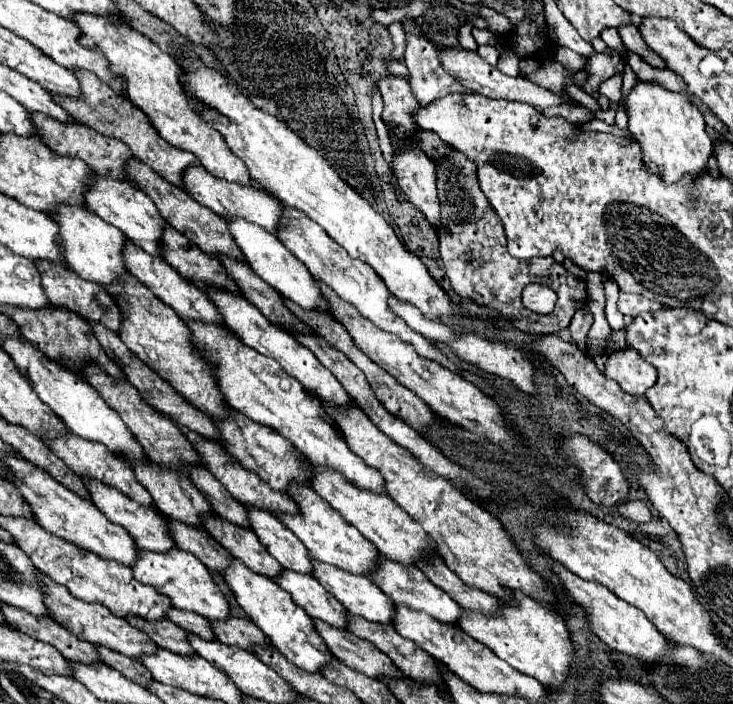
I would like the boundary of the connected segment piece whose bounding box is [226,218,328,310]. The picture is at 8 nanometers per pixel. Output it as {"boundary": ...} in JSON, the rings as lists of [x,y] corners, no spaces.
{"boundary":[[[230,218],[226,222],[228,222],[228,232],[230,232],[232,240],[240,248],[240,252],[244,254],[250,268],[264,282],[268,282],[284,298],[290,298],[292,302],[300,304],[302,308],[324,308],[324,310],[328,310],[328,306],[324,304],[324,298],[318,292],[318,284],[312,278],[312,274],[308,272],[308,268],[300,260],[296,260],[296,256],[292,256],[288,252],[288,248],[284,248],[284,244],[280,244],[280,240],[274,234],[264,232],[264,228],[252,224],[252,222],[244,220],[244,218]]]}

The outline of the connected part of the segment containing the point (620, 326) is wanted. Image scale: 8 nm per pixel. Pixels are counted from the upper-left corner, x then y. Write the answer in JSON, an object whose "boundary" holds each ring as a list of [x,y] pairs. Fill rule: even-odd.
{"boundary":[[[604,276],[604,292],[605,292],[605,316],[606,320],[608,320],[608,324],[610,324],[610,328],[612,330],[624,330],[624,316],[618,312],[618,308],[616,308],[616,300],[619,297],[619,288],[614,280],[606,281],[606,278],[610,278],[610,276]],[[615,286],[615,293],[612,293]]]}

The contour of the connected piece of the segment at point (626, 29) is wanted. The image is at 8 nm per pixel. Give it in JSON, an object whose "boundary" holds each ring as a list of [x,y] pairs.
{"boundary":[[[630,22],[630,24],[626,24],[626,26],[620,26],[618,32],[620,32],[620,38],[622,38],[624,46],[626,46],[630,52],[638,54],[644,62],[648,62],[648,64],[654,66],[654,68],[666,68],[666,62],[664,62],[660,56],[656,56],[656,54],[646,46],[646,42],[644,42],[644,38],[642,38],[642,34],[640,34],[640,30],[638,30],[636,24]]]}

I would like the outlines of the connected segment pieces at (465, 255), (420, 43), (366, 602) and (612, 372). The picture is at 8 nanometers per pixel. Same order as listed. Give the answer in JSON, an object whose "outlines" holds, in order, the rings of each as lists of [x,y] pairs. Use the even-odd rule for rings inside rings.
{"outlines":[[[[452,150],[452,156],[444,164],[436,164],[436,174],[438,174],[438,198],[442,204],[440,214],[444,220],[444,228],[450,228],[448,234],[438,232],[440,258],[444,262],[444,270],[452,290],[460,298],[470,298],[480,306],[496,310],[502,318],[510,320],[516,330],[522,330],[526,334],[554,334],[562,328],[568,328],[574,312],[586,306],[588,294],[584,280],[570,274],[562,264],[554,262],[552,258],[516,260],[514,256],[508,254],[502,220],[488,204],[484,192],[480,192],[476,164],[468,160],[464,154]],[[530,282],[554,288],[554,292],[558,294],[558,302],[552,314],[546,316],[526,314],[520,294],[524,286]]],[[[404,18],[402,26],[406,32],[404,62],[410,70],[412,92],[420,106],[428,106],[432,100],[450,94],[452,86],[456,86],[456,80],[444,70],[440,70],[438,50],[422,36],[422,30],[416,26],[416,20]]],[[[312,560],[312,576],[350,612],[356,616],[362,616],[370,622],[378,622],[378,624],[392,624],[392,600],[388,600],[388,596],[384,596],[384,592],[380,592],[380,588],[376,588],[376,584],[372,584],[366,576],[362,574],[350,574],[350,572],[342,572],[338,566],[320,562],[320,560]]],[[[634,348],[612,352],[602,374],[616,380],[618,386],[632,396],[644,396],[644,392],[656,382],[656,368],[648,364]]]]}

